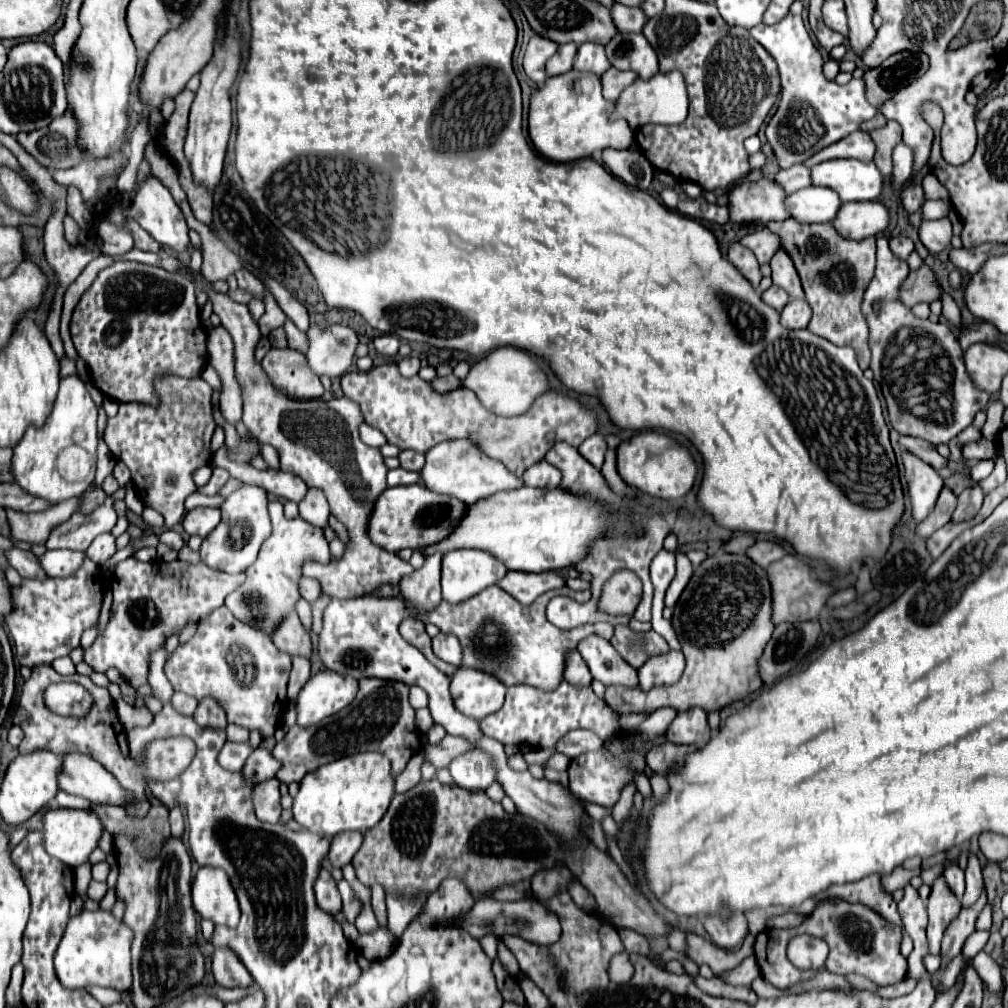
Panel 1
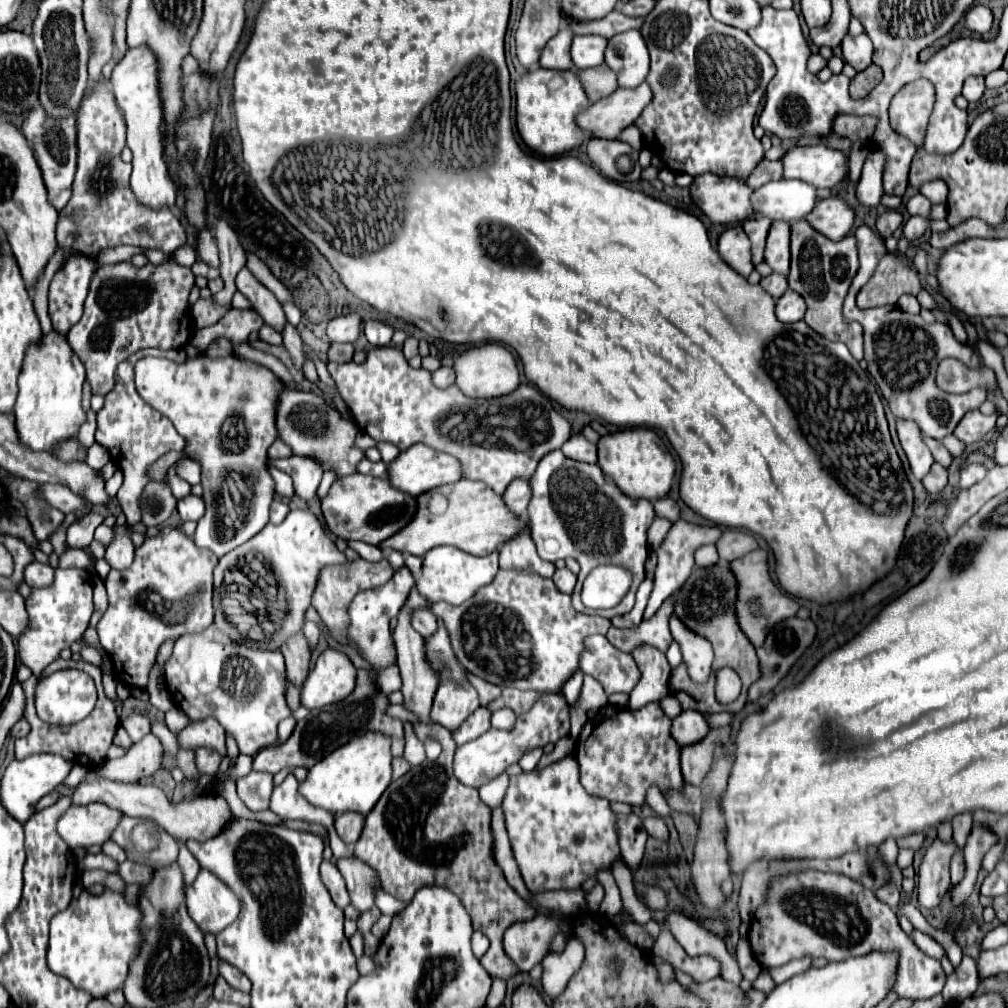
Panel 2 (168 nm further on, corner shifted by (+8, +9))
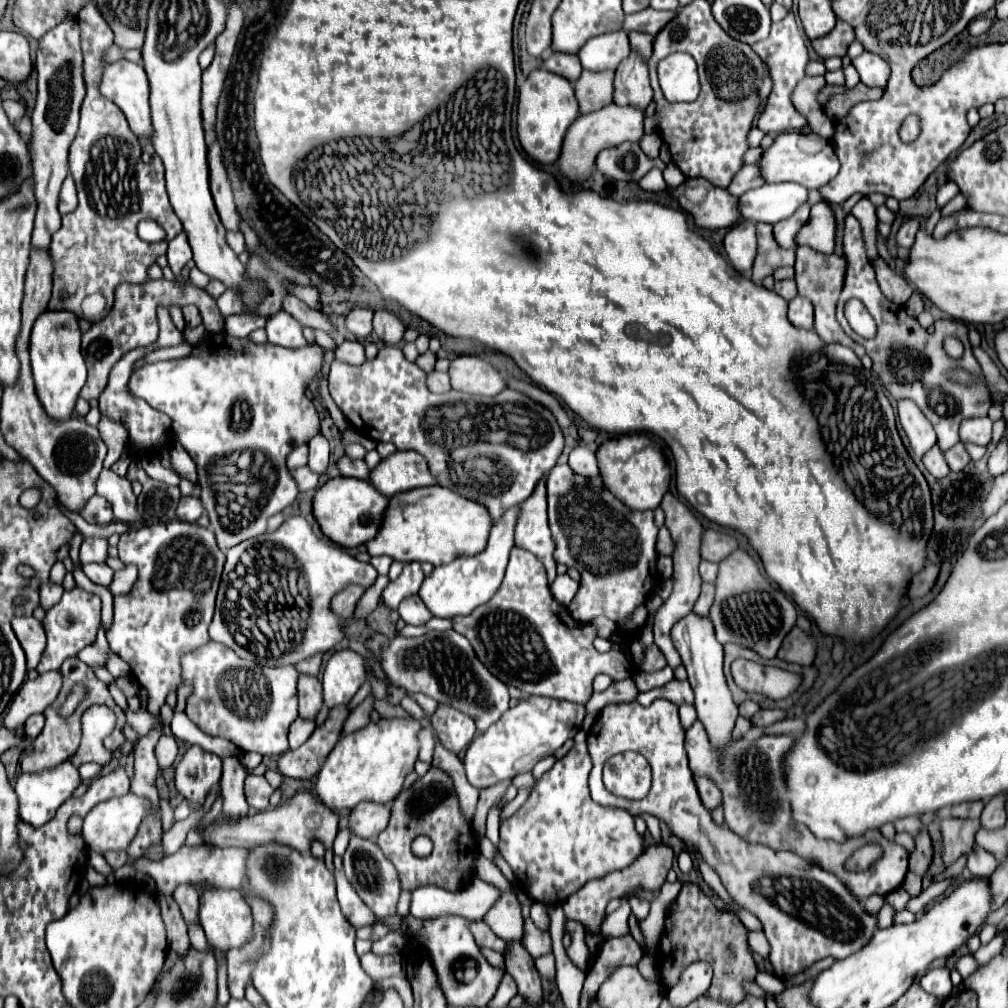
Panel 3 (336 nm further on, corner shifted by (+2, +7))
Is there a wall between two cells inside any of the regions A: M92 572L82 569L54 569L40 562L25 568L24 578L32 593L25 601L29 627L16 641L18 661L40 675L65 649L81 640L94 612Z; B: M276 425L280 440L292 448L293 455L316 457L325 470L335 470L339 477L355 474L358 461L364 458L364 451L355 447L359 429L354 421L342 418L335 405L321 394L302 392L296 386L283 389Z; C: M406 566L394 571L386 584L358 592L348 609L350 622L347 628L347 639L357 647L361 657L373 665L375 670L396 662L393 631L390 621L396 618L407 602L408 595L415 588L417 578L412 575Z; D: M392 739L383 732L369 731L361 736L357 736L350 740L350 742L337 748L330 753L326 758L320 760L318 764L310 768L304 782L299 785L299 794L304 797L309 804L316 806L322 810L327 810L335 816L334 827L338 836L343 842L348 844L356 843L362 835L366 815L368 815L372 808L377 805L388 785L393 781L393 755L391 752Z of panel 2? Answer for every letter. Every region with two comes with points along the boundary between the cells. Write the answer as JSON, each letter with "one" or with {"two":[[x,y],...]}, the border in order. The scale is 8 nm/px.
{"A":{"two":[[55,570],[52,582],[43,587],[34,587],[32,589]]},"B":"one","C":"one","D":{"two":[[334,815],[349,810],[360,811],[365,815]]}}

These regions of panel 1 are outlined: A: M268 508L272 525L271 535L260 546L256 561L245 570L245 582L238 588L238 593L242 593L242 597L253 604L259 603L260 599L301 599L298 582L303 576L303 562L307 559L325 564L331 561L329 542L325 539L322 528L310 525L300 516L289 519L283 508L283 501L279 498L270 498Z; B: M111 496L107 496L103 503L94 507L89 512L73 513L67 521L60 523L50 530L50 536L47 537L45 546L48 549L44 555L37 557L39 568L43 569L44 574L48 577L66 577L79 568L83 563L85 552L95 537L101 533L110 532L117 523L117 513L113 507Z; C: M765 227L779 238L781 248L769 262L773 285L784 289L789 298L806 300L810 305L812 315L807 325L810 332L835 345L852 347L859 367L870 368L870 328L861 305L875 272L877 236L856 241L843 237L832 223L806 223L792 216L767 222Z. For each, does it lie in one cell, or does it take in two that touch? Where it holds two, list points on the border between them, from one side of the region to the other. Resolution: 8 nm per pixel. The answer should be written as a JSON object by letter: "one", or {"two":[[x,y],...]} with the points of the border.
{"A":"one","B":{"two":[[48,550],[69,548],[84,552]]},"C":{"two":[[781,247],[793,264],[801,282],[805,299]]}}

